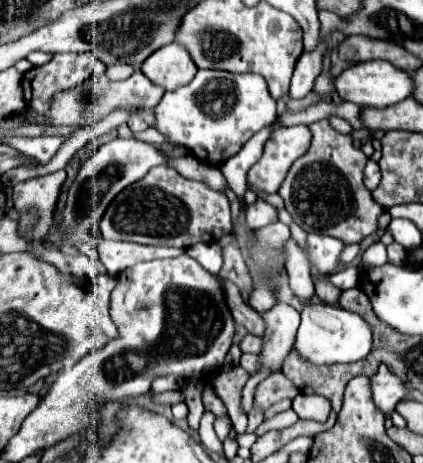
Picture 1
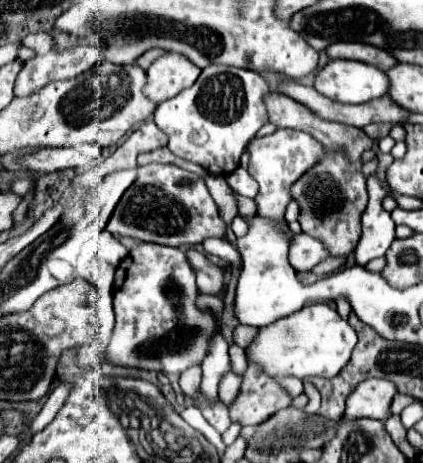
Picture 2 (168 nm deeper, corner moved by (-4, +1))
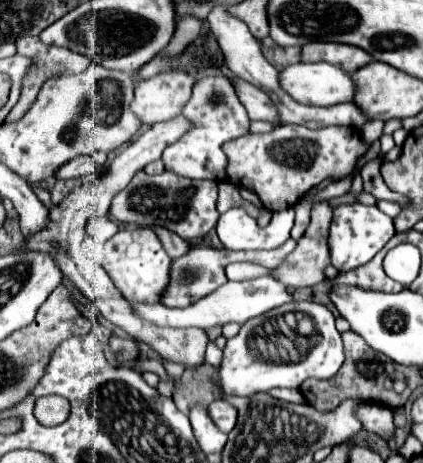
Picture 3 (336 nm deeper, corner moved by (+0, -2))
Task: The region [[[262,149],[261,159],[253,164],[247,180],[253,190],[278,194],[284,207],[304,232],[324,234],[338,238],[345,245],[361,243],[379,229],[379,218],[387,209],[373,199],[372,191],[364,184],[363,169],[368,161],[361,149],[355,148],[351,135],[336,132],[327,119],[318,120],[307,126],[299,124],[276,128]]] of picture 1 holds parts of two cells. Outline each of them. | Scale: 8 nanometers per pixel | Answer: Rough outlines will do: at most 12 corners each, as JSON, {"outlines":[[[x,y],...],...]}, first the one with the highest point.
{"outlines":[[[327,119],[277,194],[304,232],[345,245],[387,213],[368,158]],[[305,124],[276,128],[247,180],[277,194],[310,147]]]}

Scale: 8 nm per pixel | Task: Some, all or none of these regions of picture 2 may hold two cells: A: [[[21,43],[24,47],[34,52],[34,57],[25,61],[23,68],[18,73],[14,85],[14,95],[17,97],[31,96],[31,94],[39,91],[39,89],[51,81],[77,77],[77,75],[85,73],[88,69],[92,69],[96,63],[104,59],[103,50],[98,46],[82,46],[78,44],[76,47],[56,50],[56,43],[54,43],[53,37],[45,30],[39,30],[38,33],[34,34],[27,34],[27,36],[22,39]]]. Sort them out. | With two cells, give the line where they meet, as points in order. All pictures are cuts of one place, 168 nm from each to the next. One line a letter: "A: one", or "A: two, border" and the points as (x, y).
A: one

